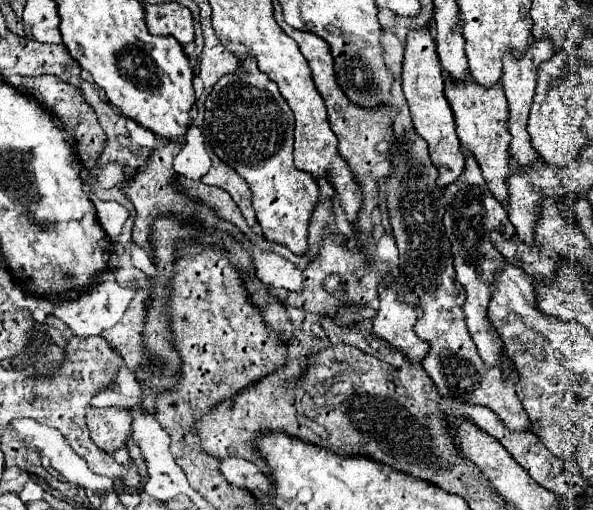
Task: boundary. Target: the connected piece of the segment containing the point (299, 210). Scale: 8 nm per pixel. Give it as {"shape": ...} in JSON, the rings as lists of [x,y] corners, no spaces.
{"shape":[[[254,57],[240,61],[236,73],[222,77],[212,87],[212,93],[206,97],[202,135],[212,145],[216,157],[248,183],[264,237],[302,255],[306,251],[308,219],[320,189],[310,173],[294,167],[294,113],[280,95],[278,85],[260,73]]]}

